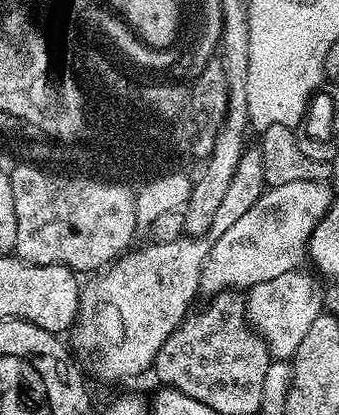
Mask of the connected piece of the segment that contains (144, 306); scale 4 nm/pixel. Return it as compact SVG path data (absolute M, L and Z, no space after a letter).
M184 235L175 242L146 243L146 248L131 250L111 264L102 274L81 289L81 305L77 310L76 327L72 329L72 347L80 363L101 380L129 380L140 372L149 372L153 359L159 354L163 342L189 315L192 302L199 296L201 271L209 256L210 241Z

